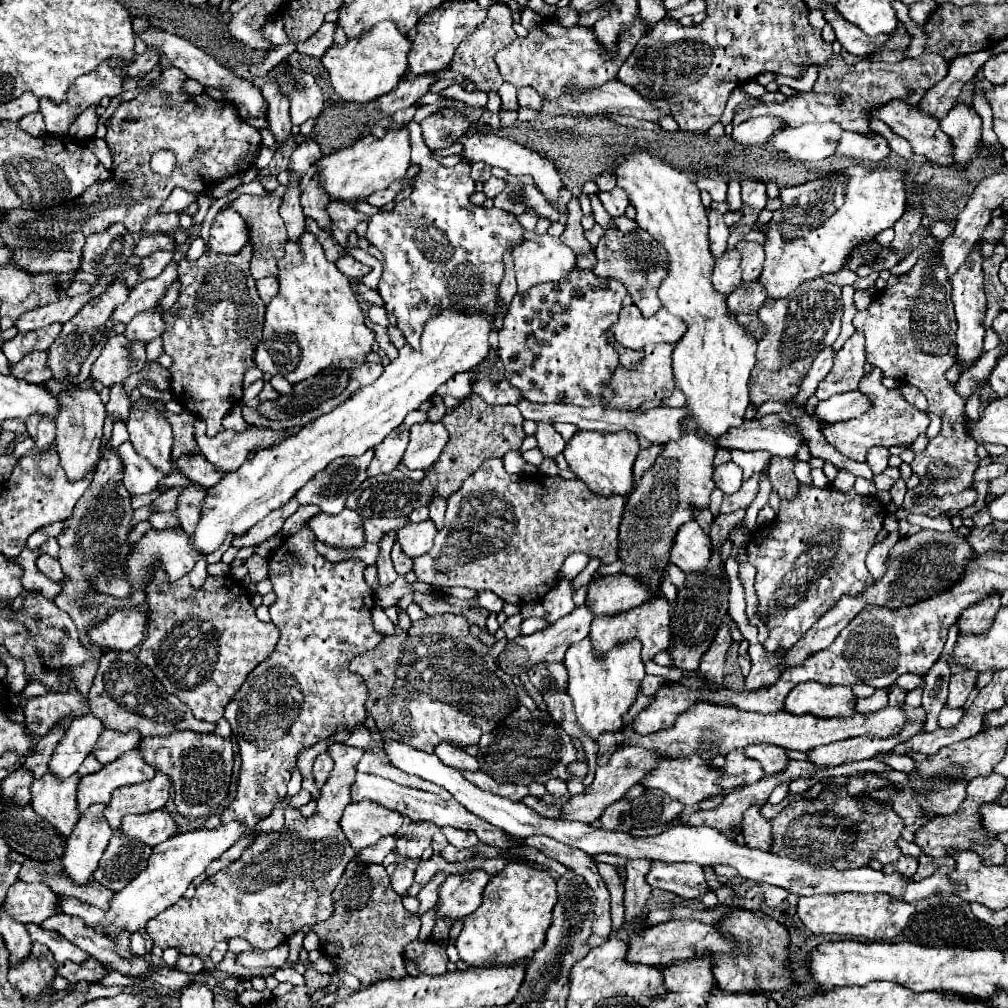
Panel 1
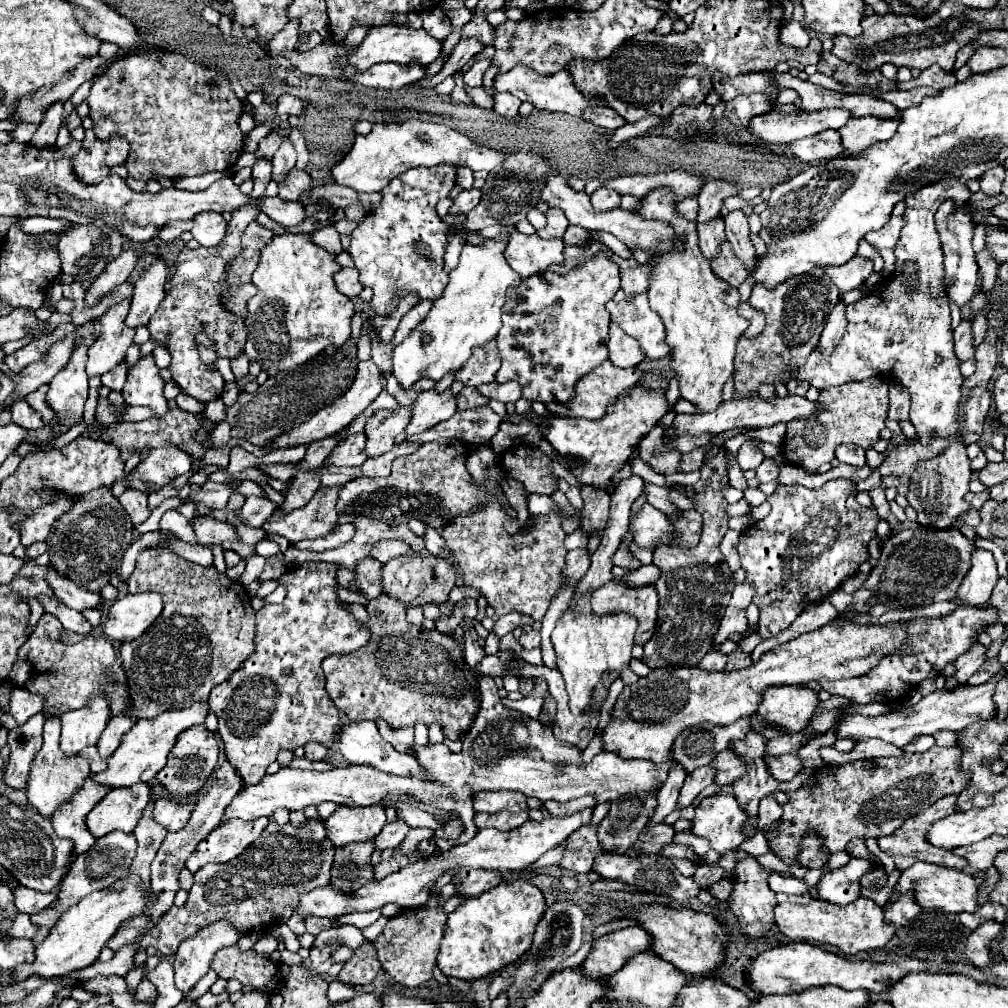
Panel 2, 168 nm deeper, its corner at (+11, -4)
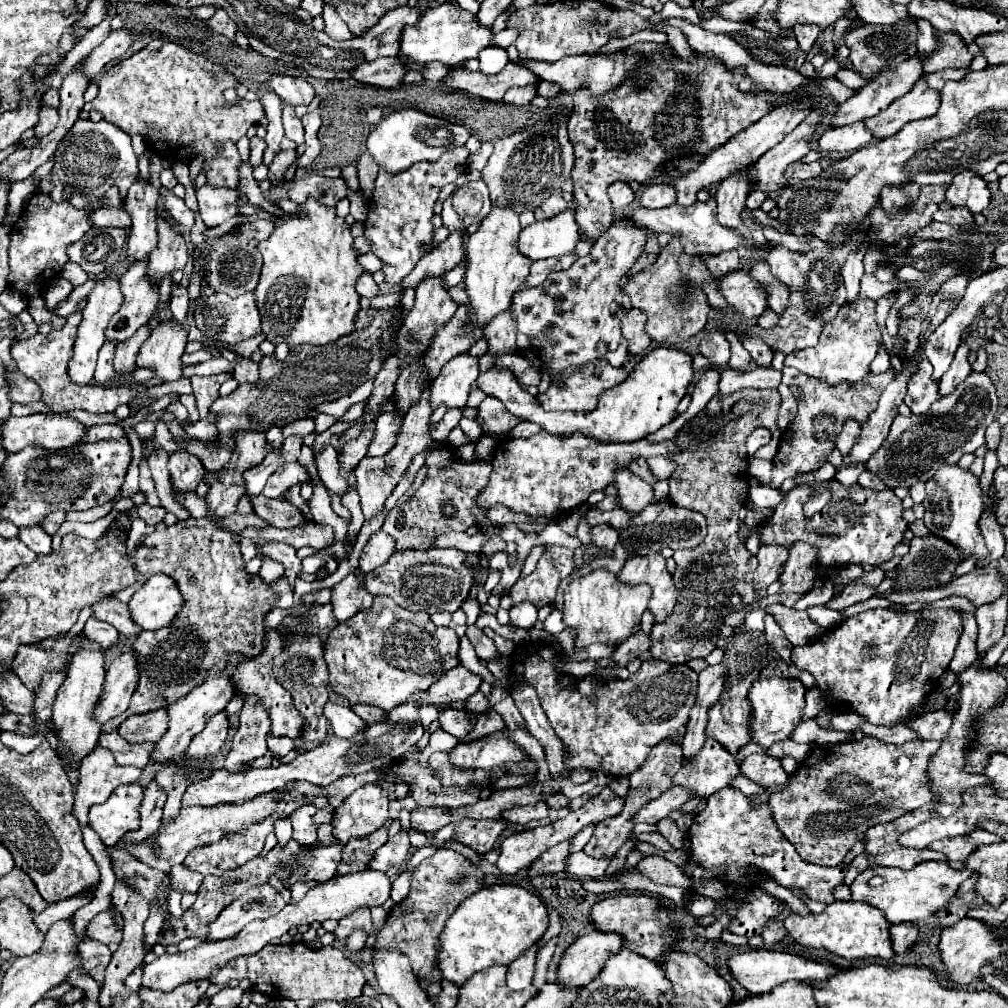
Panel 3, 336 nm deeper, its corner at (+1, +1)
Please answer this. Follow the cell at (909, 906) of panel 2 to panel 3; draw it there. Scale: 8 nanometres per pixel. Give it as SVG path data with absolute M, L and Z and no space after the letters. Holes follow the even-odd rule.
M892 924L890 934L892 934L894 952L902 956L902 954L908 954L910 948L914 946L916 936L918 936L918 926L914 926L914 924L900 924L900 926Z

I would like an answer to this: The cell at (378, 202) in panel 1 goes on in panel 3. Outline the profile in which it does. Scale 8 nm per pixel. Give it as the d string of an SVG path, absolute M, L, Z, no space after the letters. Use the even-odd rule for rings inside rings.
M298 176L288 184L288 198L302 204L308 196L314 196L326 206L336 206L338 200L346 198L344 178L324 178L324 176Z

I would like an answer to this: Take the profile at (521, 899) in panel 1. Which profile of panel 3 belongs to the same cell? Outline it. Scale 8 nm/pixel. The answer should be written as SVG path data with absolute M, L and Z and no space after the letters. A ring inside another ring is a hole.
M514 884L486 886L462 902L448 918L438 944L438 968L442 976L462 986L474 972L494 964L510 966L526 948L530 948L548 928L548 910L542 900Z

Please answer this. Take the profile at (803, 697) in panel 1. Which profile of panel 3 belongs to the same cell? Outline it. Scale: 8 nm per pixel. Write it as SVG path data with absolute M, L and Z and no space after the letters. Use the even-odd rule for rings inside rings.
M762 678L762 680L756 680L748 692L750 714L752 714L748 730L752 734L752 742L762 746L762 748L770 748L774 742L790 738L794 728L800 722L800 714L804 708L804 694L806 694L806 688L796 678Z

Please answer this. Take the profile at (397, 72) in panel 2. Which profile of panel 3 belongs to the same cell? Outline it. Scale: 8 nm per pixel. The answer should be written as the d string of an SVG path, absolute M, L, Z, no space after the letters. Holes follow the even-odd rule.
M378 58L356 66L352 70L352 78L376 88L396 88L400 86L404 72L406 70L398 58Z

